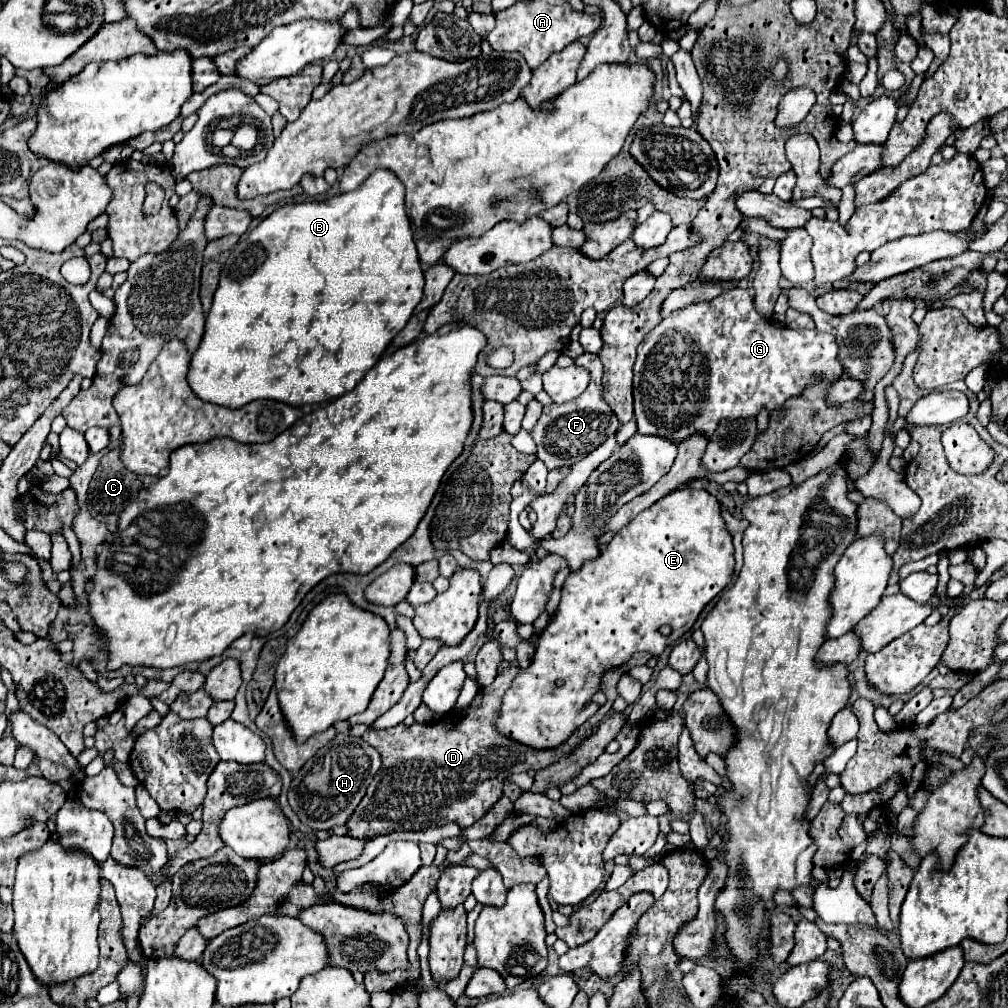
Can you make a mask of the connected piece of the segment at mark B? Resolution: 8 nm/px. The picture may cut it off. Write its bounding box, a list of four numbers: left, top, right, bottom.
[189,169,425,407]

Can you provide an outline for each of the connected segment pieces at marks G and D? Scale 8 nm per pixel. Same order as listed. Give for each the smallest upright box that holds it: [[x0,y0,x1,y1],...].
[[633,287,843,441],[347,665,623,839]]

